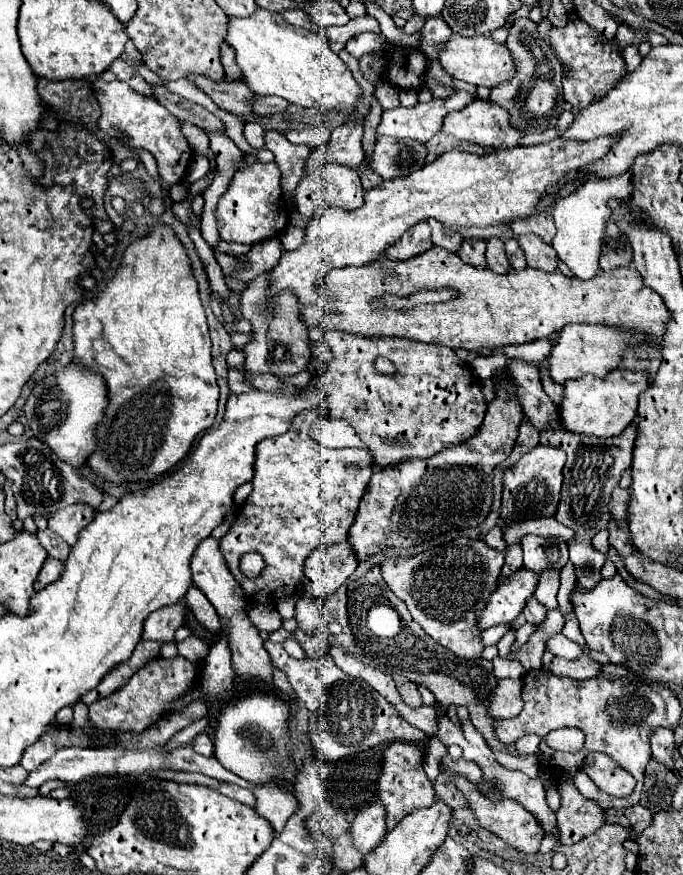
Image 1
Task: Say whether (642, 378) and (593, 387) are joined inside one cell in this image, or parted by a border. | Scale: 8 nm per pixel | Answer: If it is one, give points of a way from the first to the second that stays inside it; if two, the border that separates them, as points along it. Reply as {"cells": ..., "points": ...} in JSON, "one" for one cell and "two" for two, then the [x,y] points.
{"cells":"one","points":[[639,386]]}

